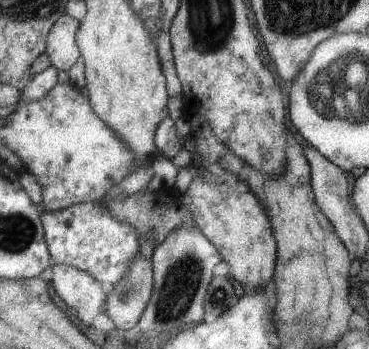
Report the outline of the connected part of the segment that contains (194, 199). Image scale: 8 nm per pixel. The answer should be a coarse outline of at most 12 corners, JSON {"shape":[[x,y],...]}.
{"shape":[[217,162],[182,195],[246,290],[273,279],[273,227]]}

